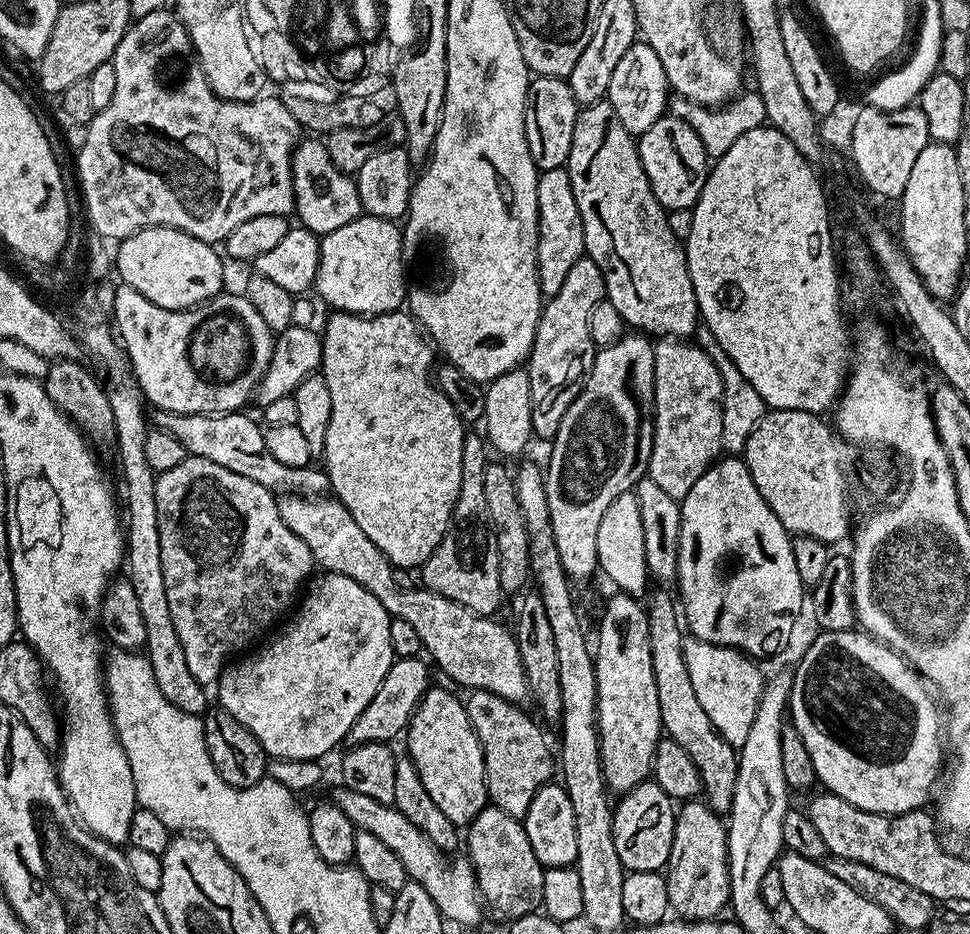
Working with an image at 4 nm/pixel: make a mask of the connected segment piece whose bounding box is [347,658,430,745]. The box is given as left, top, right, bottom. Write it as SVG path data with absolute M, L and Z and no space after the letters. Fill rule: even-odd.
M420 658L393 659L386 678L382 678L382 686L378 686L378 690L374 694L374 698L370 698L366 710L362 710L362 714L358 714L358 718L348 729L347 739L352 740L353 745L392 742L399 732L401 735L407 729L416 705L420 703L424 693L430 687L429 665L427 663L424 665L422 661L423 659Z

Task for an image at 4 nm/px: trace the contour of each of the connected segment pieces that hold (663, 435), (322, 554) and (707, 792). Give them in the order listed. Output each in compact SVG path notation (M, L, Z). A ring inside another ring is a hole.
M684 338L655 341L654 382L650 385L652 453L646 472L678 502L721 455L723 393L718 366L714 366L701 345Z
M284 494L279 497L278 503L282 522L286 522L294 535L306 544L313 561L319 567L321 564L324 572L354 578L358 586L370 590L370 594L382 602L389 617L410 622L423 651L432 655L431 663L436 663L439 671L448 674L456 686L493 692L511 704L523 705L524 699L529 699L526 674L522 670L522 654L518 654L518 642L511 627L503 628L499 619L480 616L426 587L400 588L396 581L397 573L386 554L382 554L382 550L378 550L366 534L362 534L358 522L350 518L339 500Z
M668 590L656 591L660 592L653 594L652 601L647 601L646 611L650 634L650 658L654 664L654 687L658 690L660 726L667 739L678 742L678 746L682 746L682 750L690 754L694 766L698 766L702 796L708 807L717 814L727 814L732 811L738 752L724 739L723 734L716 730L706 710L702 710L698 694L694 694L694 682L690 682L690 670L686 670L684 657L686 636L682 631L677 601L674 596L672 601Z

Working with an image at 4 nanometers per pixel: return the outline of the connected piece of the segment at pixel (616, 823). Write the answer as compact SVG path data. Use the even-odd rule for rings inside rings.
M645 782L617 800L612 813L613 840L621 866L628 872L660 872L670 858L671 840L675 834L677 809L672 797L654 782Z

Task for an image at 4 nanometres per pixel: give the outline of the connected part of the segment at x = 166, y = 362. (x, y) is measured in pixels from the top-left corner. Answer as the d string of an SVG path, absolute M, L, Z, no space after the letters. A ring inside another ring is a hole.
M121 283L119 287L114 291L110 316L111 319L116 319L114 328L118 339L128 353L132 373L140 384L145 401L151 407L153 404L153 409L178 414L219 414L239 412L245 407L243 404L247 400L253 399L260 379L270 366L274 334L266 326L266 322L262 322L262 314L258 314L258 310L250 306L247 296L239 291L225 291L195 308L182 308L175 312L150 302L150 298L138 294L138 290L134 290L129 284Z

